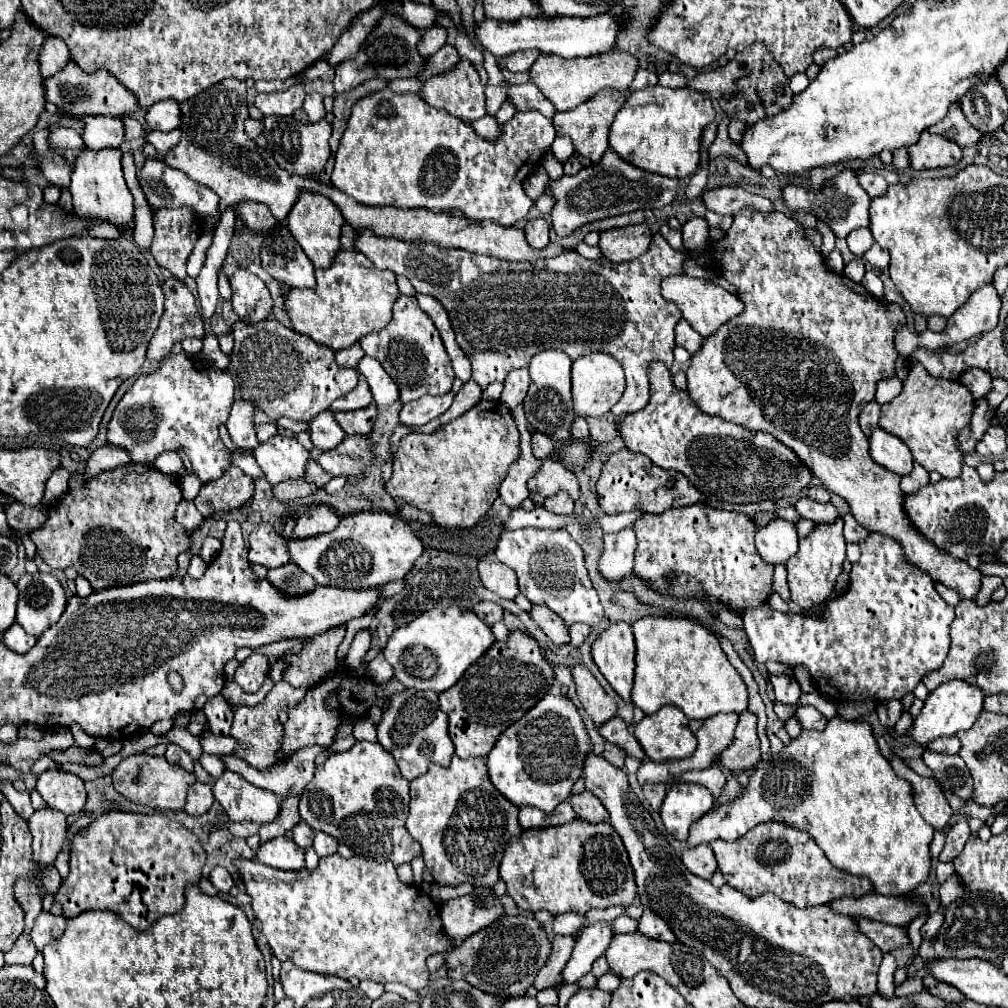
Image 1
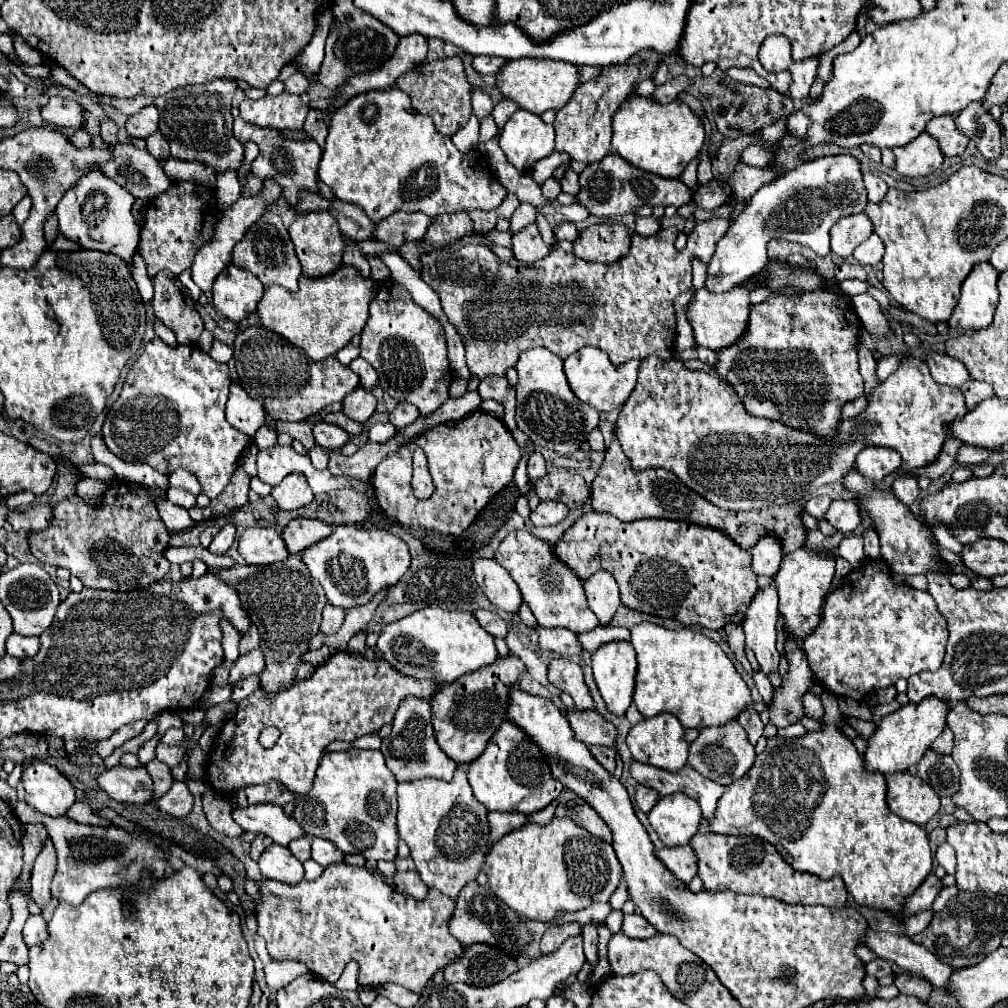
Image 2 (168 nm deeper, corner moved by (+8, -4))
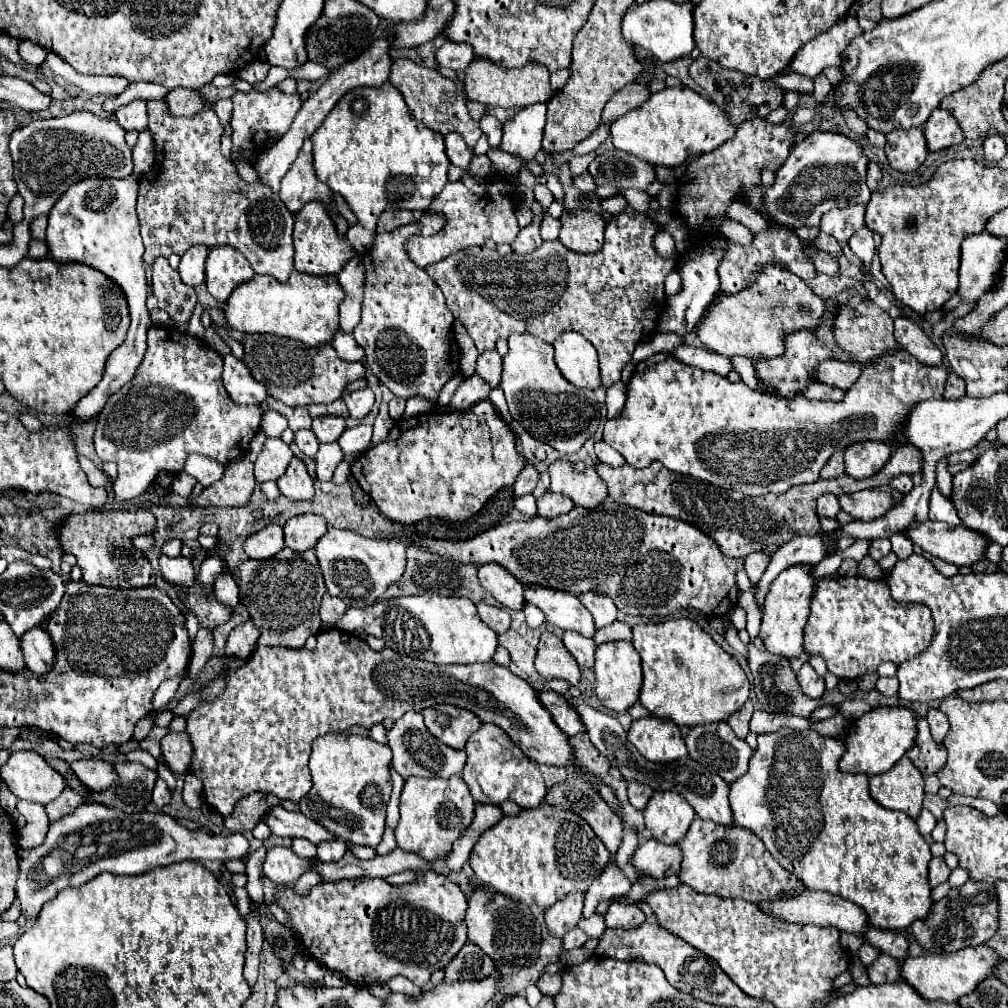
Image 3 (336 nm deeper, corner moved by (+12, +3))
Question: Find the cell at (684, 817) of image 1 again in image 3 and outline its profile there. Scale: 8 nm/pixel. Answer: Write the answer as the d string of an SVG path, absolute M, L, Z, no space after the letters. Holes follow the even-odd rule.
M655 791L643 815L645 815L645 827L657 841L665 845L675 845L685 837L695 817L695 811L679 793Z

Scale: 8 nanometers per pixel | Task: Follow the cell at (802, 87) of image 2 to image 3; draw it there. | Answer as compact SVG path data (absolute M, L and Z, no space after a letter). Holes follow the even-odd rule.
M845 17L835 27L813 37L809 43L799 47L789 69L803 77L815 79L825 67L841 65L841 51L847 49L853 37L861 35L861 27L855 17Z

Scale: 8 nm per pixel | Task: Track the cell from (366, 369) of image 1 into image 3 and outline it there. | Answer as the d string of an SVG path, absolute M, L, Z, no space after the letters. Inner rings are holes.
M337 333L335 341L333 341L333 347L335 347L337 355L345 361L363 361L365 359L365 351L355 343L353 335Z

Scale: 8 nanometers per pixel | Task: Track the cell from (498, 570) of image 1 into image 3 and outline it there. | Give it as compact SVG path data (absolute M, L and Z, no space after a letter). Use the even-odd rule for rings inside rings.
M499 563L477 565L477 577L483 589L487 589L503 607L519 611L525 603L523 587L519 581Z

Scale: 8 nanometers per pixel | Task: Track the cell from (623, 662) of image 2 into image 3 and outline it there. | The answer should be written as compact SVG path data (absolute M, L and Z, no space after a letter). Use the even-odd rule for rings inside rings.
M611 641L597 645L595 651L595 693L603 707L615 713L625 713L639 699L641 691L641 659L631 641Z

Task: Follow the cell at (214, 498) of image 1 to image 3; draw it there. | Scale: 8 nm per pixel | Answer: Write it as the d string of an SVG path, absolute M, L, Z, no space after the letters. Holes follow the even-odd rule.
M239 457L225 467L217 483L205 487L199 497L189 497L189 503L195 507L243 507L249 503L253 487L253 463L247 457Z

